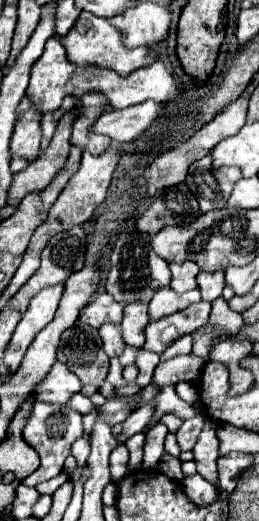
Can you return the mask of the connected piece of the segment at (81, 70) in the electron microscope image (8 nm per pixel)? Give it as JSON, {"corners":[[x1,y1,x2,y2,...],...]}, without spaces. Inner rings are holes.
{"corners":[[58,35,50,37,46,43,46,51,40,57,40,61,36,63,36,67,32,67,32,75,30,75,30,85,26,95,40,101,42,103,42,111,56,111,62,105,62,99,72,95,72,97,82,97,84,91,104,91,104,95,108,95,112,107,130,107,148,99,154,99,158,103,168,103,172,99,176,99,180,95,180,87,176,85,174,73,162,63,158,61,152,67,134,71,128,77,120,77,116,71,106,69,106,67,96,67,96,65,76,65,70,63,66,57,66,49,60,41]]}

